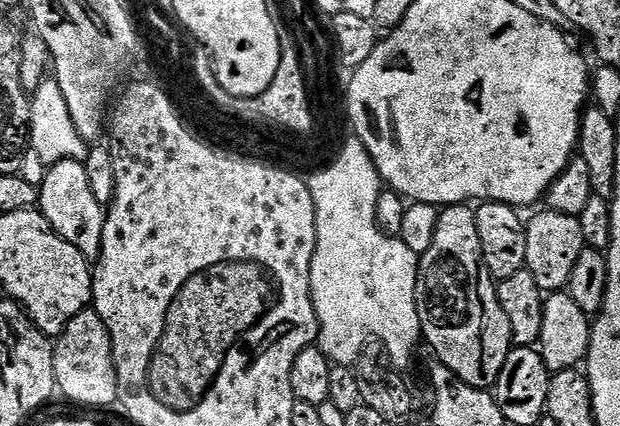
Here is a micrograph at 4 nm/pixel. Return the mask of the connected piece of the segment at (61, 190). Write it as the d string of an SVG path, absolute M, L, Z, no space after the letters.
M82 160L57 161L44 172L47 173L43 176L43 184L38 185L38 211L49 221L52 230L69 242L69 246L77 246L77 250L81 250L88 261L98 260L105 226L105 208L97 202L97 197L89 187L86 163Z

